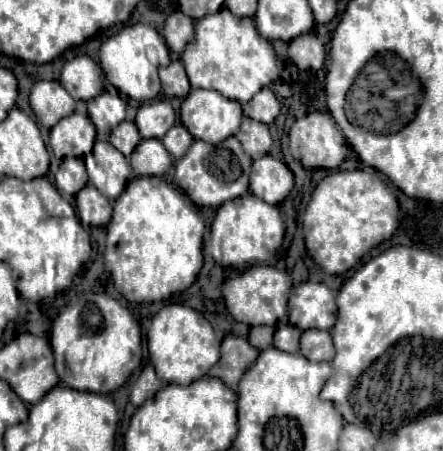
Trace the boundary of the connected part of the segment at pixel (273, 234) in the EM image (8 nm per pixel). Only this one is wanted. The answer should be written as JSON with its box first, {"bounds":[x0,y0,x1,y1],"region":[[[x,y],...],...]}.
{"bounds":[210,193,284,269],"region":[[[246,193],[240,199],[232,199],[216,211],[210,225],[210,241],[213,259],[222,267],[244,269],[252,263],[268,261],[276,255],[284,241],[284,221],[276,205],[256,199],[256,195]]]}

